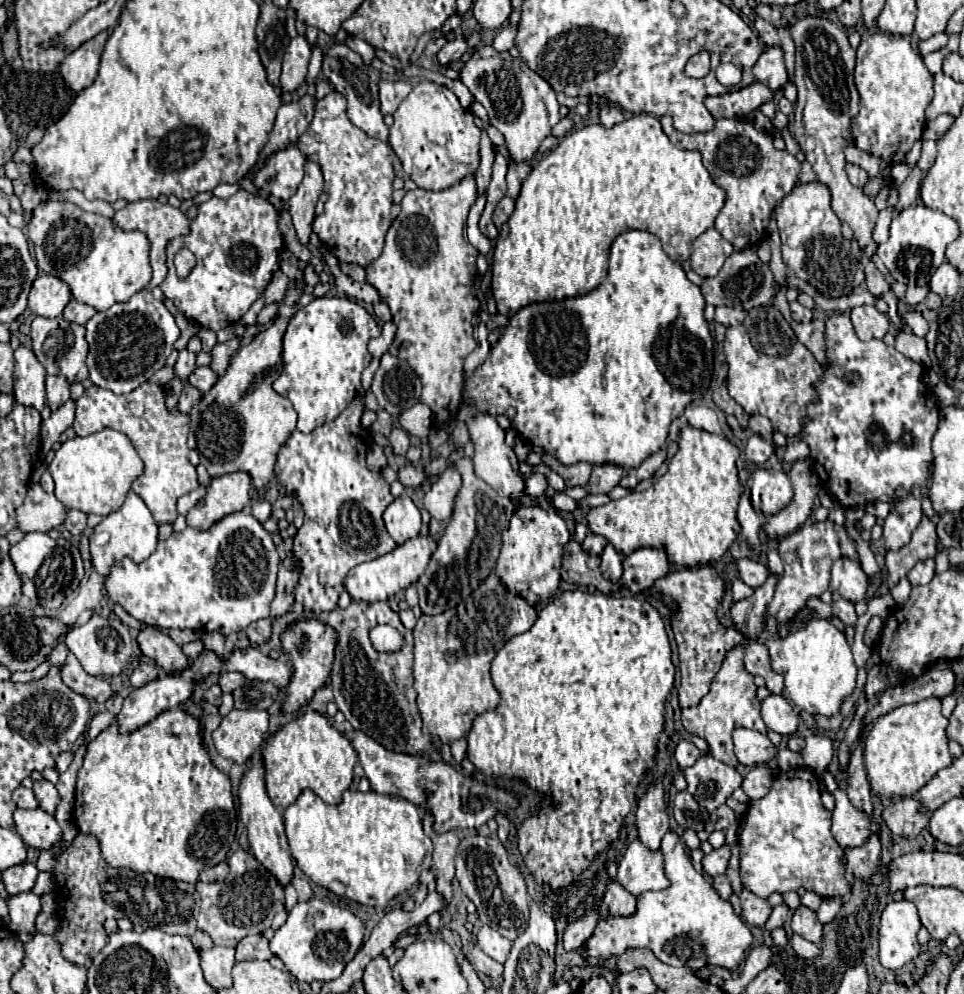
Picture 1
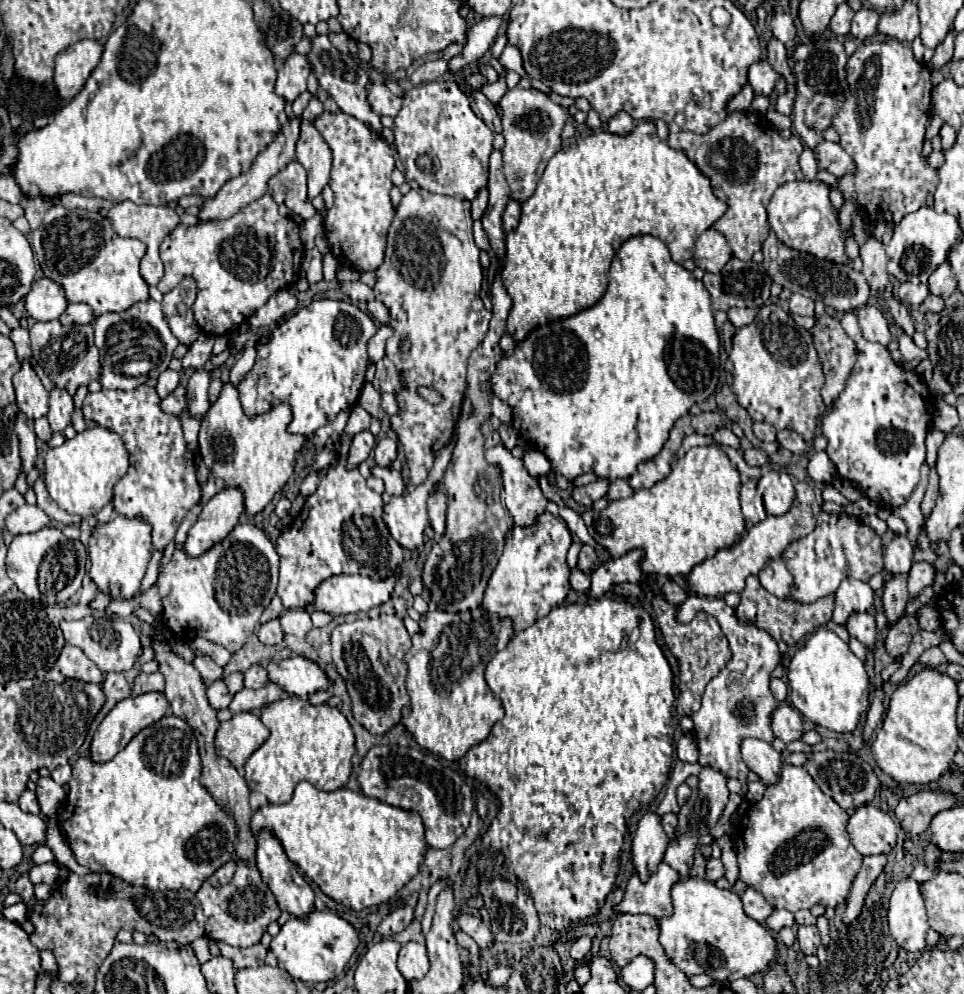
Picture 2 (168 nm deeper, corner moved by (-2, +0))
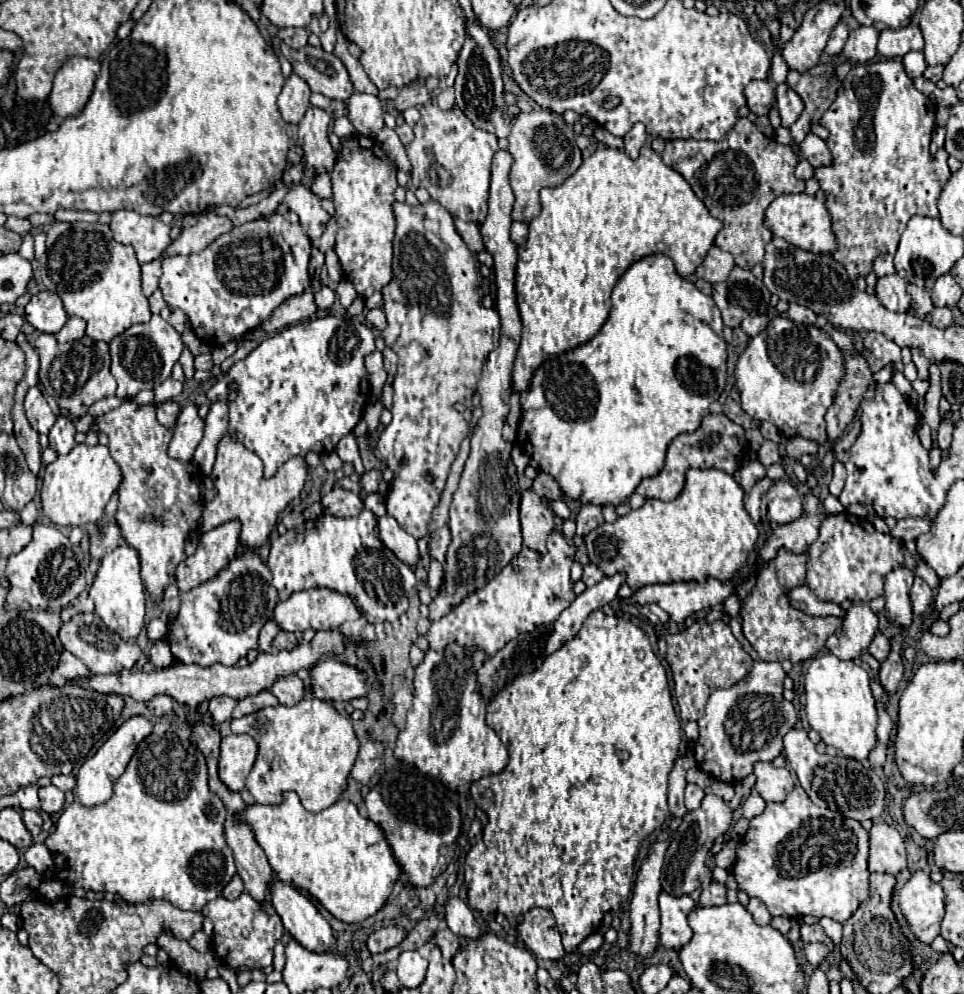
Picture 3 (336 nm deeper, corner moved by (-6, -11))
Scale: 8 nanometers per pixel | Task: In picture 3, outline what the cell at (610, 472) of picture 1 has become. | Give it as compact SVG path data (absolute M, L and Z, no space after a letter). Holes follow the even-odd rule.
M584 504L578 512L578 518L576 518L576 534L584 536L588 534L592 528L600 526L604 522L604 516L602 516L602 508L596 506L596 504Z

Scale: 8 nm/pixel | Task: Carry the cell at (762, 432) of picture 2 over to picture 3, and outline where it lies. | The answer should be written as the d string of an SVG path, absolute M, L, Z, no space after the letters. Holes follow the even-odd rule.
M764 440L760 450L758 450L758 460L768 468L770 464L780 462L780 452L778 452L778 444L772 440Z

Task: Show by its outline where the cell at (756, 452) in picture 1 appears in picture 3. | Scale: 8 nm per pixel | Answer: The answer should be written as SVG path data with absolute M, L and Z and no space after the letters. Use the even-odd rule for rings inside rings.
M752 460L740 468L740 486L744 488L744 492L750 492L750 488L764 476L766 476L766 468L758 460Z

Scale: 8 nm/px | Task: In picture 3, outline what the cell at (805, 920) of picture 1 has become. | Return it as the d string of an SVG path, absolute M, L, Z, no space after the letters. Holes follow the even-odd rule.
M816 942L816 944L804 944L804 956L806 956L806 960L814 968L818 968L824 962L826 952L828 952L828 948L824 944L820 944L820 942Z

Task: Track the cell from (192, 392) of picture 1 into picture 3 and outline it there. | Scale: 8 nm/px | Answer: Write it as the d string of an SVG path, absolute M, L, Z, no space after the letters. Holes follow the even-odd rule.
M164 402L164 404L158 404L156 410L158 410L158 416L156 416L158 422L172 430L176 426L176 420L180 414L180 404L178 402Z

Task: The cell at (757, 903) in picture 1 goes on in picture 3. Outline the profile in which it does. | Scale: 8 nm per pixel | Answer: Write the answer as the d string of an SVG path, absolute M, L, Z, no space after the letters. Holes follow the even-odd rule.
M750 898L750 904L746 906L746 910L754 916L756 924L770 924L770 920L772 920L768 908L760 900L756 900L756 898Z

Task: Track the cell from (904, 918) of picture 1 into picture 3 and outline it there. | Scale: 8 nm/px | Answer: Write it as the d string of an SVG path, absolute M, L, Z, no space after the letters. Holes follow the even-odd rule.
M914 872L898 894L900 910L912 934L926 946L940 934L940 920L944 916L944 890L932 882L928 874Z

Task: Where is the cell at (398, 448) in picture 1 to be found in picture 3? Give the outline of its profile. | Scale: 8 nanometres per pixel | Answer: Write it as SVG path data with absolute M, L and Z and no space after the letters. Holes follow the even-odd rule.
M374 468L374 470L370 470L370 472L366 472L366 474L362 476L360 484L362 484L362 488L364 488L366 492L378 492L380 480L382 480L382 470L380 470L380 468Z

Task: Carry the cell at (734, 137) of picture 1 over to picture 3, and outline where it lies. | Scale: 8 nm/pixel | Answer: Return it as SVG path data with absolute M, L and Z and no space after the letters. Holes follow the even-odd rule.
M738 118L720 142L674 140L670 148L670 152L666 148L662 152L664 164L678 170L710 214L724 222L724 230L716 236L716 246L730 252L740 268L752 270L764 260L764 248L772 240L772 232L764 224L766 208L776 196L798 194L806 188L806 182L796 178L798 152L764 136L748 118Z

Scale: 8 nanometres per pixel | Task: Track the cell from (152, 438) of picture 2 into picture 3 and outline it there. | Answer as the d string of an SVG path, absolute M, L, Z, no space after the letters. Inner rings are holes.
M126 400L108 414L98 416L94 424L108 436L110 454L122 468L116 522L124 540L140 554L140 574L146 590L154 600L160 600L176 566L186 558L184 544L202 516L198 472L192 462L168 456L172 430L156 420L154 404L138 406L134 400Z

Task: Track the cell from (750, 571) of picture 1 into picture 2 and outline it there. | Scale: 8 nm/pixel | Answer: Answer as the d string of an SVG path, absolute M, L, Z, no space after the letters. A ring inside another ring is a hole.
M782 559L770 561L770 565L758 573L758 579L766 591L770 591L776 597L788 599L788 593L792 587L792 575L788 573L786 563Z

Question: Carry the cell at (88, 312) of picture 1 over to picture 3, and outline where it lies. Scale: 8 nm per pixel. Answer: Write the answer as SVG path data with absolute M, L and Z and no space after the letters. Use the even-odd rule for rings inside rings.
M74 316L74 318L70 318L70 320L64 324L64 328L56 334L56 338L58 338L60 342L72 342L72 340L80 340L80 338L84 336L84 332L86 332L84 320L78 318L78 316Z

